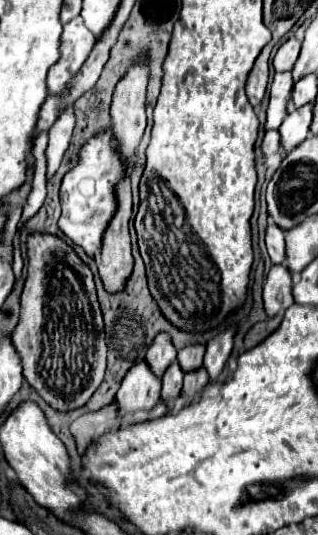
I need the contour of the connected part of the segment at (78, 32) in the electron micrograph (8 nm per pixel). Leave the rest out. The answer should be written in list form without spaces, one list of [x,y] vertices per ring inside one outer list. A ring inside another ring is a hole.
[[[81,16],[73,18],[63,28],[63,40],[61,40],[61,58],[53,64],[51,72],[47,74],[47,86],[51,94],[59,94],[65,84],[71,80],[71,76],[81,68],[85,58],[89,56],[91,48],[95,44],[95,36],[85,28]]]

